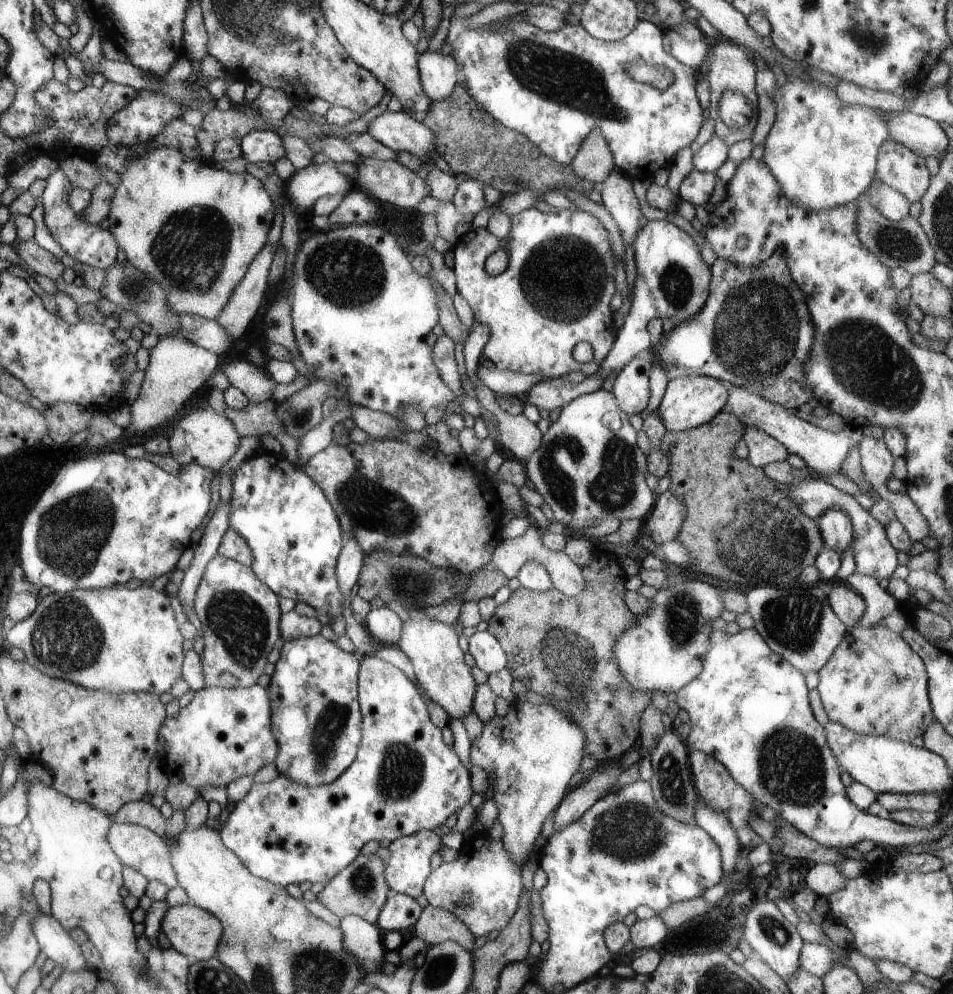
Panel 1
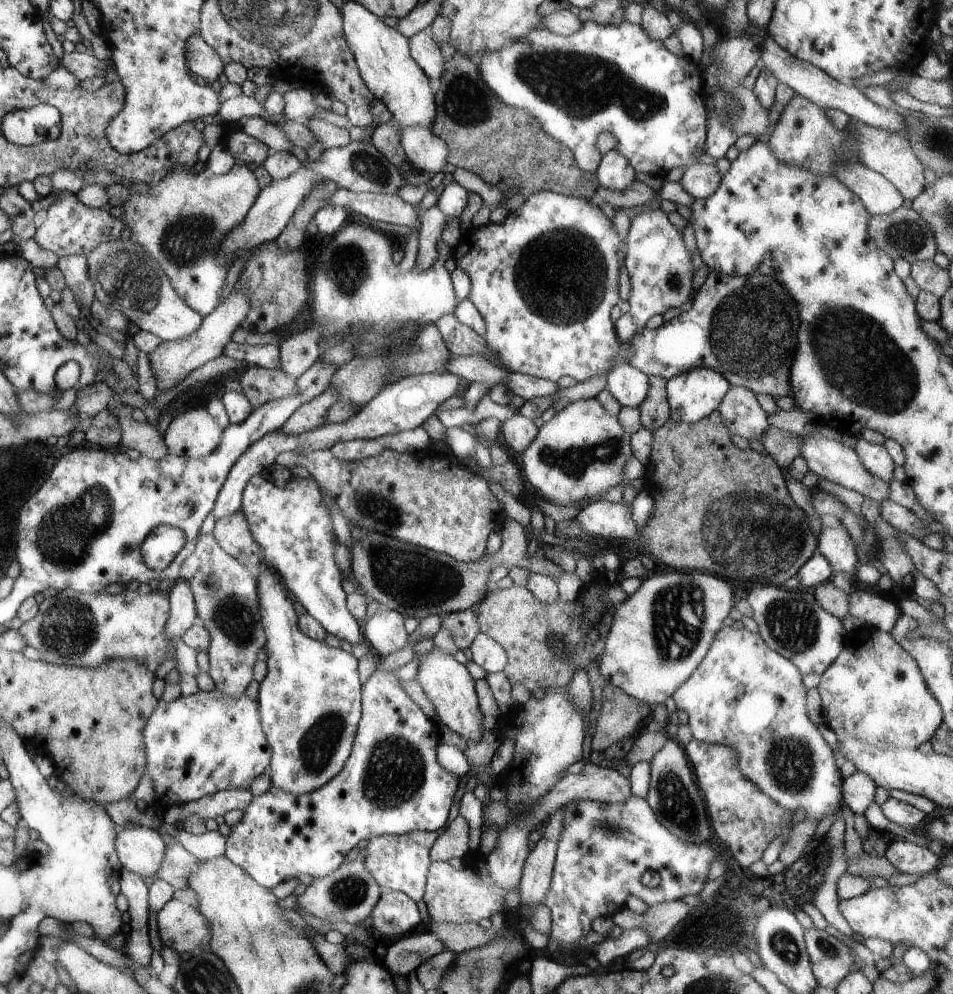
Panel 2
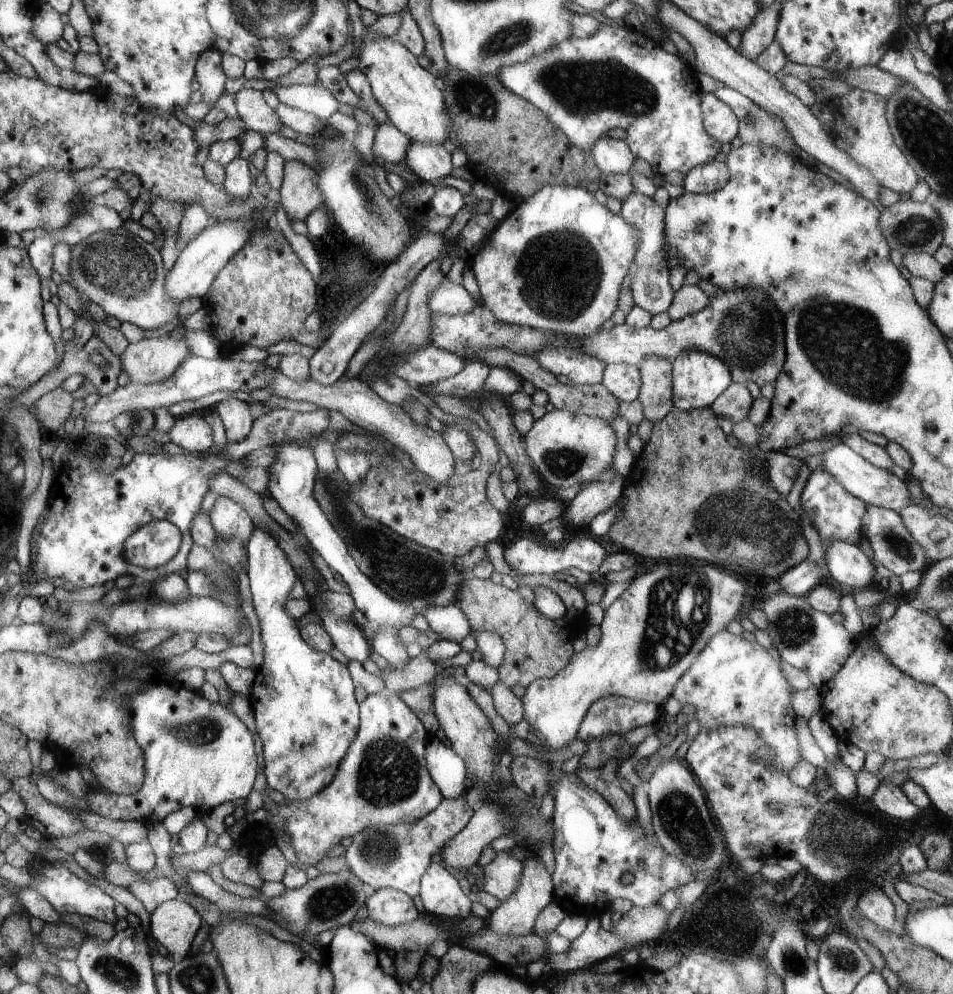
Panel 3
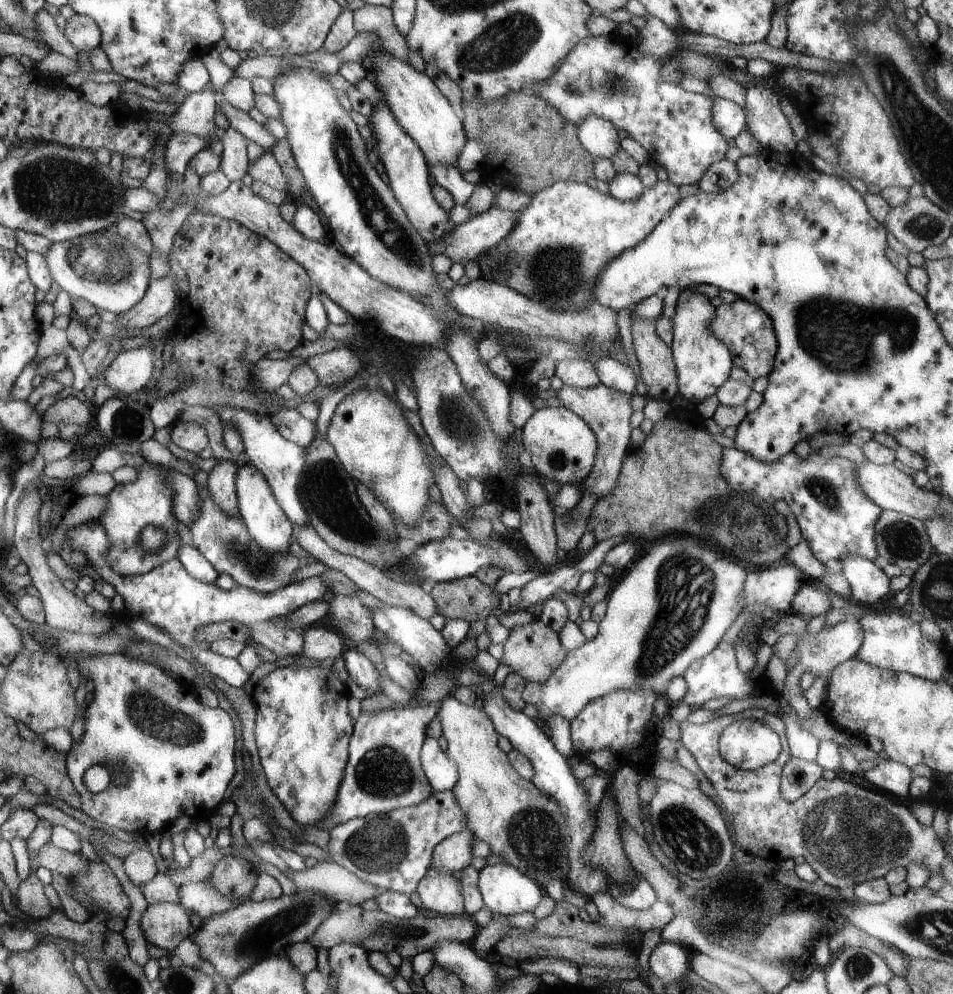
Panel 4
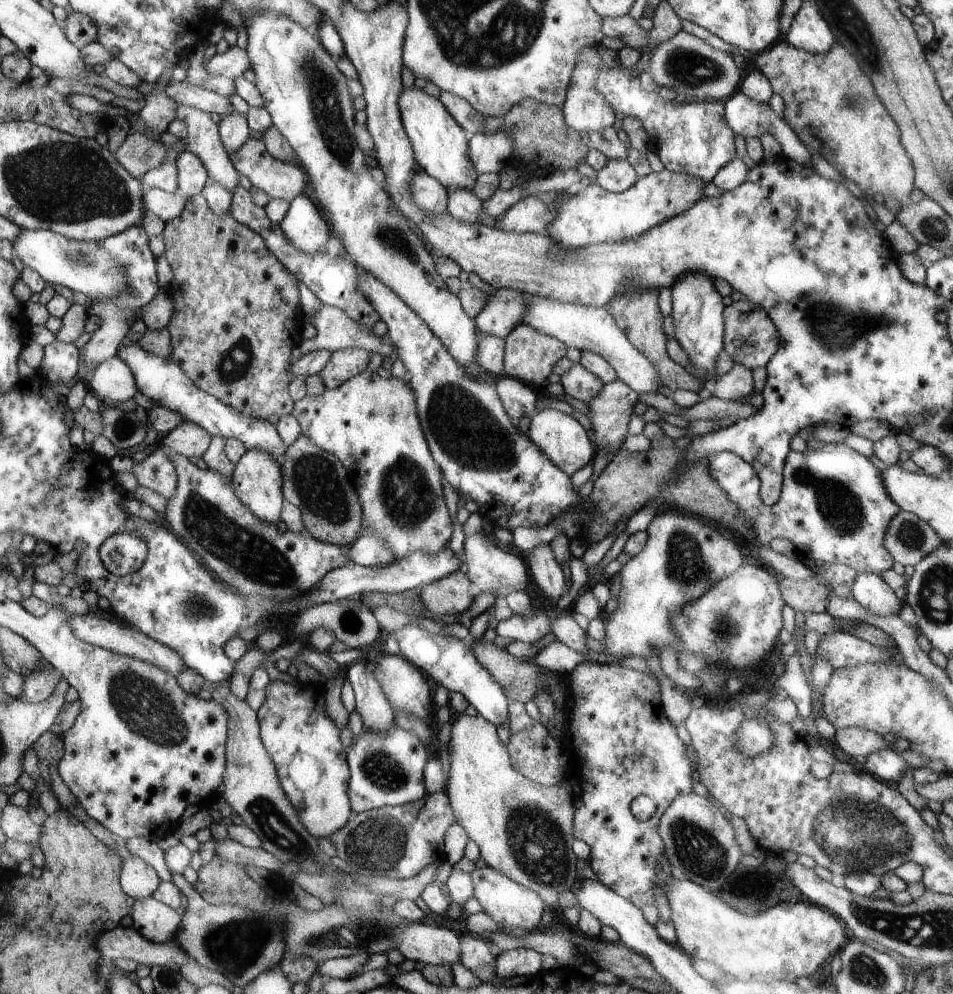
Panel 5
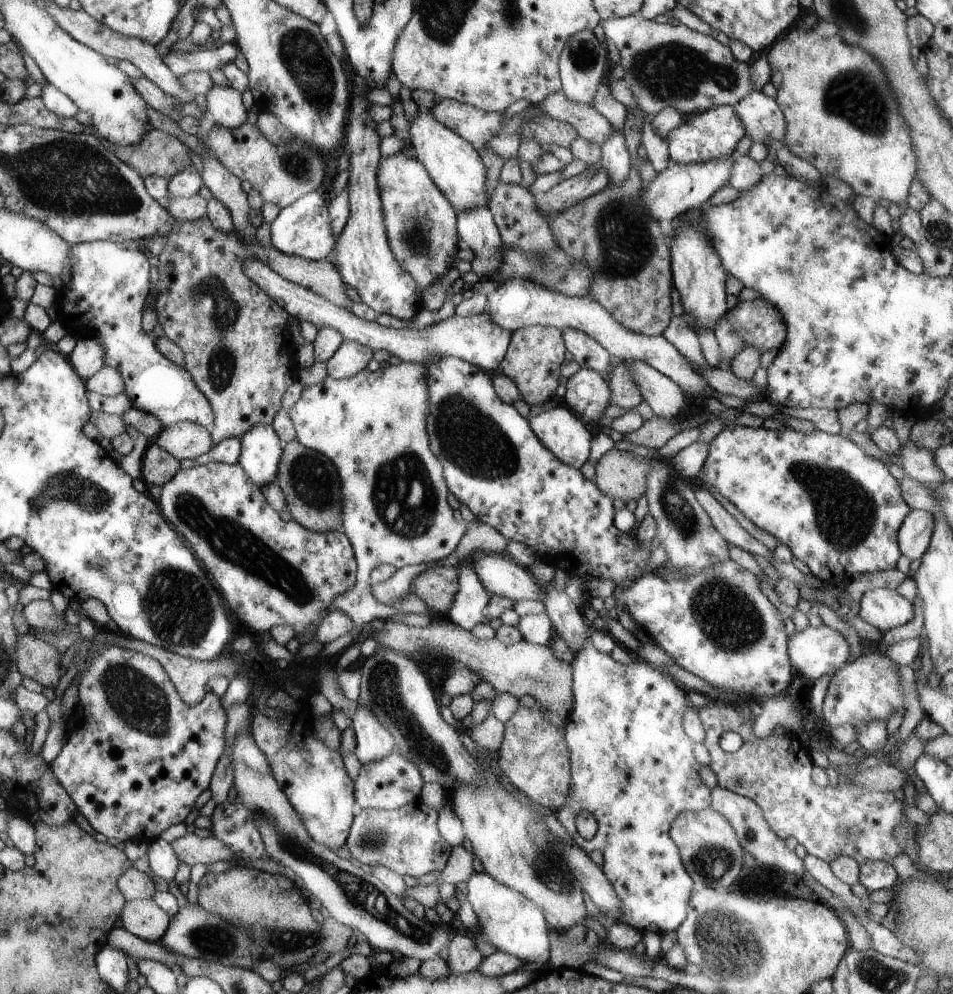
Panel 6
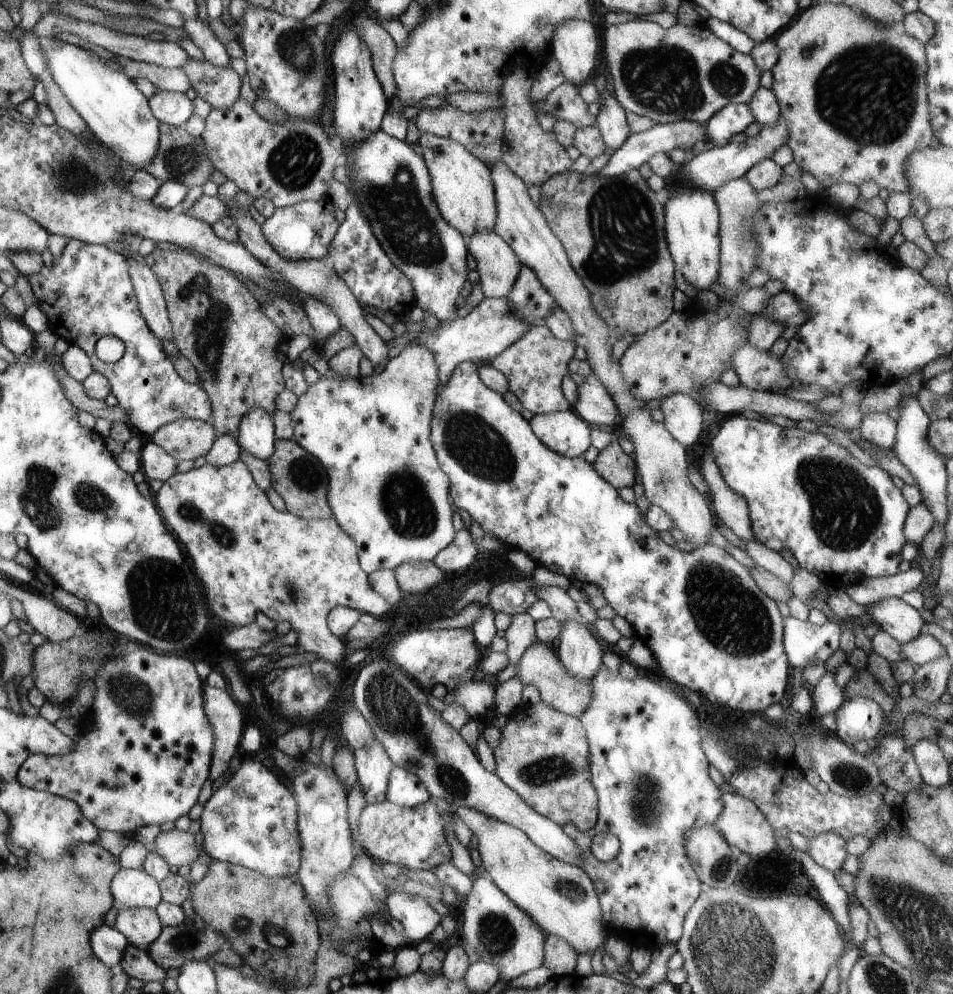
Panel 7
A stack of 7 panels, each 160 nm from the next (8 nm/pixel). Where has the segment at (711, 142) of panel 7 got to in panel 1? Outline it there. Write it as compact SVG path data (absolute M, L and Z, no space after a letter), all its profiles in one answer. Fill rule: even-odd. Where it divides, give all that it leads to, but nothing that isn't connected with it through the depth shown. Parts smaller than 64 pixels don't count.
M452 15L451 27L446 39L450 41L450 44L452 45L451 53L456 57L459 64L458 83L462 83L469 90L469 93L473 95L474 100L484 110L486 110L488 114L491 114L495 119L498 119L498 122L501 122L505 127L510 127L512 130L521 132L526 138L528 138L528 140L530 140L530 142L533 142L537 146L538 150L547 154L548 157L554 158L554 160L559 163L570 165L572 159L579 151L584 138L590 134L592 129L598 129L604 135L604 138L609 144L609 149L613 153L612 158L615 162L616 169L619 169L629 178L632 178L632 180L636 178L638 180L652 180L653 174L656 170L659 168L667 168L671 165L676 154L678 154L678 150L690 147L694 140L696 140L702 124L705 122L704 109L700 107L695 91L695 86L701 79L699 78L695 68L685 65L677 58L674 58L672 54L664 50L662 37L665 35L665 32L653 22L648 20L639 20L636 23L636 26L632 29L632 32L629 32L624 38L617 41L603 41L594 38L591 34L588 34L581 24L566 24L559 31L554 32L539 29L528 22L509 23L508 25L503 25L499 29L490 31L489 26L486 25L483 25L481 28L480 26L476 26L476 28L466 28L466 26L464 26L466 19L467 18L454 19ZM635 59L642 59L646 63L661 63L662 66L666 67L674 75L672 84L667 86L665 90L662 90L657 86L635 81L634 78L627 73L627 65Z

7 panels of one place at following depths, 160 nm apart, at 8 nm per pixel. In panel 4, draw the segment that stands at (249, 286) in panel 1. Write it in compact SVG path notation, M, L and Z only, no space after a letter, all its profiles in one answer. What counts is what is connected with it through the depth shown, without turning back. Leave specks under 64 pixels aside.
M150 346L123 351L110 363L103 377L116 396L127 397L146 387L154 370L153 350Z

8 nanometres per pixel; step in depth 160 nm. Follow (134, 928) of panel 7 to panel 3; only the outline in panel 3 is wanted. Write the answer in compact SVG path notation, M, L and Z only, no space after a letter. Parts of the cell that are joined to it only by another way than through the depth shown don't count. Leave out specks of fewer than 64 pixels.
M172 899L156 907L150 916L150 932L168 954L186 954L202 926L202 917L182 899Z

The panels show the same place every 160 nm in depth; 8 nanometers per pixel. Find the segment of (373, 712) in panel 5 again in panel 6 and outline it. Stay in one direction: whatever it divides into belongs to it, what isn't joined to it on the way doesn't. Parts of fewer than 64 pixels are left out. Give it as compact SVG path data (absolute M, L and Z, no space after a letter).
M358 703L353 716L352 728L355 730L353 753L362 765L368 765L386 758L396 750L395 740L385 725L361 703Z

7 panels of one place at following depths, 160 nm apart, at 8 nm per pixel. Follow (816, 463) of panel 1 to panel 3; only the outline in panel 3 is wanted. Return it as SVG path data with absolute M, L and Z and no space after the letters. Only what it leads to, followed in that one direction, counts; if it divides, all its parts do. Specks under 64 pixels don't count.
M842 442L834 445L825 453L821 468L833 474L833 477L836 478L852 496L859 498L867 505L874 505L875 507L892 509L893 511L899 512L899 510L911 504L911 495L906 488L906 483L902 479L899 479L891 470L887 471L874 466Z

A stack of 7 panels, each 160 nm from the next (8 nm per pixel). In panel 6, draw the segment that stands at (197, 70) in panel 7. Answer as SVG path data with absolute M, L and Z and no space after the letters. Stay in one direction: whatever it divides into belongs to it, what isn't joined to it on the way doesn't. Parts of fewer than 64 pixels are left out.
M230 84L216 85L205 94L207 111L213 121L229 129L237 129L247 121L248 109L244 107L242 94Z

